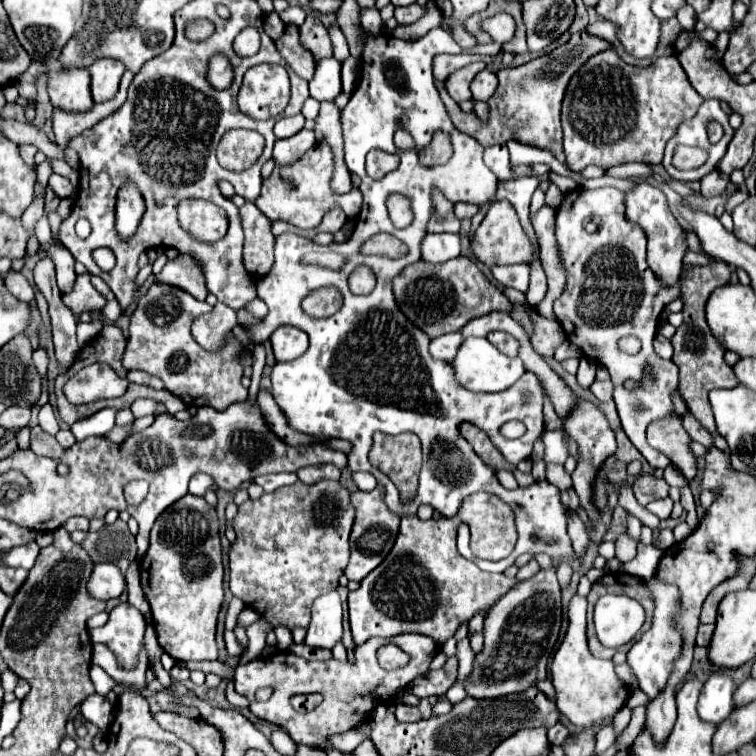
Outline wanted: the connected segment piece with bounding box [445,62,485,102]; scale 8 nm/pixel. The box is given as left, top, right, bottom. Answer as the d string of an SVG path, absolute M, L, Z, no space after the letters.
M475 62L475 64L469 64L469 66L457 70L455 74L451 74L449 80L445 82L445 88L447 88L449 96L451 96L455 102L469 100L469 98L471 98L469 84L471 84L471 80L475 78L475 74L481 72L483 68L485 68L485 62Z

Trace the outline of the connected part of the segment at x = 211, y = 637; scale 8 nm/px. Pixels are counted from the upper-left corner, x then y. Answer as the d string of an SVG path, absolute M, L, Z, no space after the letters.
M187 494L155 520L149 550L141 560L141 576L161 648L181 662L215 660L215 626L223 602L223 558L217 512L205 498Z

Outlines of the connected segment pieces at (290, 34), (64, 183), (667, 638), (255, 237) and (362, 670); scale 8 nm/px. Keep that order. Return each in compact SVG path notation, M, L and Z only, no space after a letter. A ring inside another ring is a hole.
M285 24L285 30L275 40L275 46L297 76L301 76L303 80L313 78L315 62L313 62L311 54L299 44L299 28L295 24Z
M51 174L49 178L49 188L59 196L59 198L69 198L75 192L75 186L71 184L69 178L63 178L59 174Z
M655 578L647 580L647 584L651 586L651 594L655 600L655 616L653 616L653 624L651 624L649 632L645 632L643 638L639 642L635 642L633 648L629 650L627 664L633 668L633 672L639 680L639 688L647 694L650 700L653 700L655 694L665 686L667 674L671 674L671 664L681 654L681 634L675 630L675 622L673 622L675 614L679 612L677 588L671 584L657 582Z
M247 202L241 208L241 222L245 232L245 268L253 278L263 278L273 266L275 236L271 234L271 220L253 202Z
M397 634L393 638L369 638L369 642L355 648L355 658L357 658L355 666L351 666L349 660L309 662L287 650L277 650L271 656L259 656L247 664L239 664L233 680L235 680L235 690L249 700L249 710L257 718L281 726L287 734L291 734L291 738L297 744L307 744L325 750L329 748L327 740L331 734L347 732L355 728L355 724L363 722L365 716L369 716L377 704L391 700L397 688L405 688L415 676L425 674L437 650L439 646L435 644L435 640L425 634ZM383 644L397 644L409 656L409 662L397 670L383 670L377 664L377 648ZM263 686L271 686L273 694L267 702L257 702L255 690ZM311 692L319 692L323 696L323 702L313 712L301 714L293 710L293 706L289 704L289 696L311 694Z

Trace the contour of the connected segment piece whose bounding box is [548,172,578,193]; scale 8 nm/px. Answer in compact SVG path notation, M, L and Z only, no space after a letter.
M551 172L549 173L548 177L549 180L557 185L557 187L560 188L563 193L570 192L578 187L576 182L574 182L571 178L561 176L557 173Z

